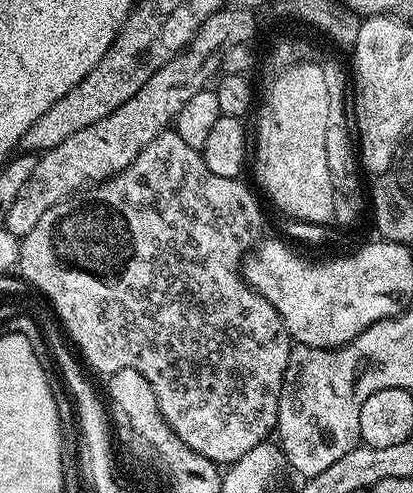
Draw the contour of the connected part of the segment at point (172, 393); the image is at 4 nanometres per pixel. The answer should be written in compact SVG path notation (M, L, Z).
M170 128L155 136L155 140L151 140L151 144L147 144L147 148L143 148L143 152L135 156L126 170L121 170L113 178L98 182L76 196L65 198L55 204L55 208L47 208L47 212L43 212L43 217L35 223L35 228L31 228L31 232L20 239L20 277L28 285L30 282L39 293L45 294L46 300L53 305L58 320L65 325L64 333L79 351L84 365L90 371L98 370L102 376L119 372L119 368L135 368L135 372L143 372L143 376L147 376L147 384L155 388L155 400L159 400L163 420L167 420L175 436L179 436L179 440L183 440L187 448L199 452L199 456L207 456L207 460L218 464L238 462L240 458L247 456L247 452L251 452L251 448L266 441L276 431L279 396L291 349L291 339L279 312L271 308L269 299L251 289L243 277L245 255L263 238L261 206L257 203L256 196L243 183L241 178L215 176L215 172L207 168L200 150L179 140L176 129Z

